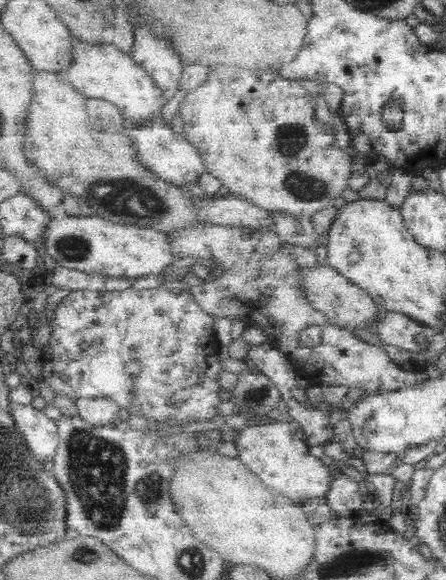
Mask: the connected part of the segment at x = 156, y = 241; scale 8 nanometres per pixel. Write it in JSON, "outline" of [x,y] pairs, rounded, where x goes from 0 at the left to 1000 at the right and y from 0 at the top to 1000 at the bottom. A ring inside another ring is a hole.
{"outline":[[[135,366],[110,388],[101,429],[137,460],[285,483],[339,472],[361,474],[404,445],[392,436],[392,421],[372,402],[316,395],[307,388],[271,388],[213,371],[155,374]]]}

